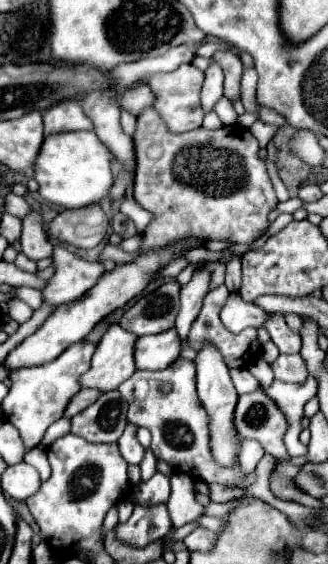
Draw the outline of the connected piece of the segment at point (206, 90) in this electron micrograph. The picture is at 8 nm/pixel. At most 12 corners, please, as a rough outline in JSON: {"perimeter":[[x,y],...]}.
{"perimeter":[[211,61],[201,91],[203,111],[223,97],[223,71]]}

